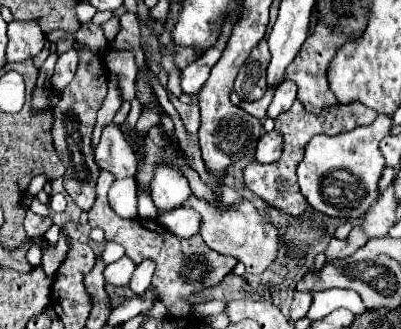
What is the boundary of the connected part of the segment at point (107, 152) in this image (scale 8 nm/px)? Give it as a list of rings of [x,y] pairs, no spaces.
[[[109,124],[103,130],[101,142],[95,150],[95,162],[101,170],[111,172],[115,178],[127,178],[137,174],[135,152],[115,124]]]

